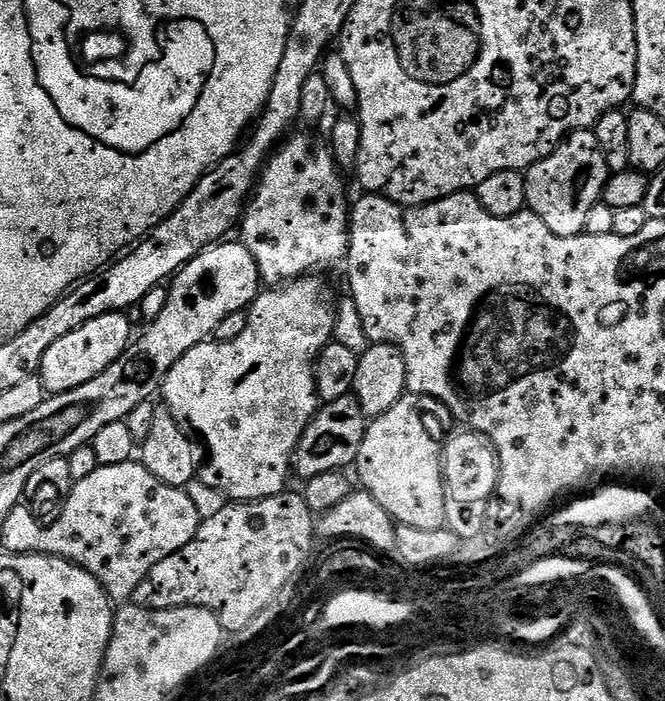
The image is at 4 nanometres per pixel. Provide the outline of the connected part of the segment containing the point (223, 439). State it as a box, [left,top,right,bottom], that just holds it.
[162,274,337,501]

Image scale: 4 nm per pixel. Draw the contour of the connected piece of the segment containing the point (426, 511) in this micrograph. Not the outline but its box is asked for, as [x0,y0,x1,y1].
[354,394,454,534]

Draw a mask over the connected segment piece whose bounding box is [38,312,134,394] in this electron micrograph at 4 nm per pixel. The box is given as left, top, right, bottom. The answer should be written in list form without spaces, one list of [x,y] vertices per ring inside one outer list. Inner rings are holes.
[[[122,312],[102,314],[86,322],[86,326],[78,326],[74,334],[58,338],[58,342],[54,342],[50,350],[46,350],[38,373],[40,381],[44,383],[45,393],[69,392],[90,382],[90,378],[102,374],[102,370],[109,368],[128,349],[128,345],[133,343],[134,332],[132,336],[132,324],[128,318]]]

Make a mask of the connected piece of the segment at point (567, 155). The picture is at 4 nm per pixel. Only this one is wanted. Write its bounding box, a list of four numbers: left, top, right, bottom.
[524,131,609,235]

